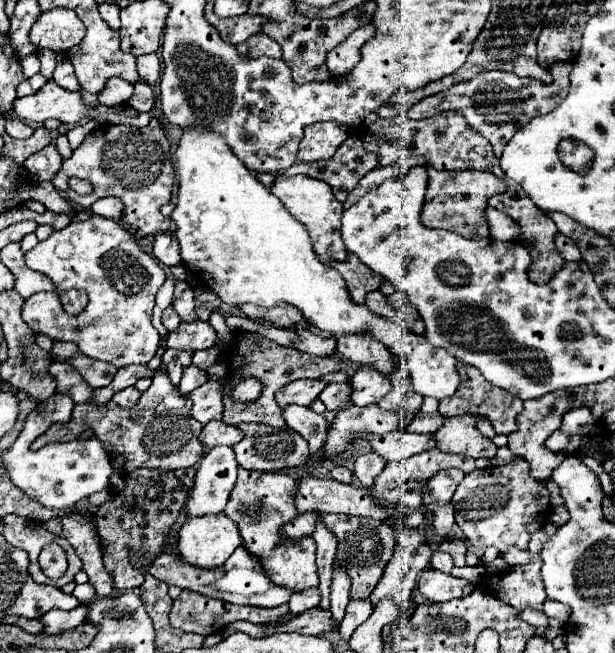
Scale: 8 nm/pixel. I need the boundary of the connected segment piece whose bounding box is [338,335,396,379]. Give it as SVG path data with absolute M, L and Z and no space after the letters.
M342 335L338 337L338 353L364 367L372 367L378 373L382 373L384 377L392 379L394 373L394 359L390 355L390 351L386 351L386 347L382 347L382 343L370 339L370 335Z

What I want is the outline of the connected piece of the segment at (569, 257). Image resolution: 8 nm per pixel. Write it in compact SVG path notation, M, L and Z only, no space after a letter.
M560 232L555 237L556 248L560 256L566 261L579 261L581 260L581 252L571 239L562 235Z

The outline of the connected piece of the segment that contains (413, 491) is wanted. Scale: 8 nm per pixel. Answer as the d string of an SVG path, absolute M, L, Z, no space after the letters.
M430 449L430 451L424 451L424 453L418 453L418 455L410 457L404 463L386 463L384 471L374 481L372 495L376 499L380 499L382 503L394 503L396 507L400 507L404 511L414 511L414 509L418 509L422 505L422 493L420 493L422 483L426 483L440 469L450 469L450 467L458 467L464 473L470 473L470 471L476 469L475 459L466 457L466 455L442 453L440 449Z

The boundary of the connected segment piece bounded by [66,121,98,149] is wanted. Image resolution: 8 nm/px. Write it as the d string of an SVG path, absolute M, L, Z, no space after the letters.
M88 121L88 123L84 123L84 125L76 125L74 129L70 129L70 131L66 133L66 137L68 137L68 141L70 141L72 149L76 149L76 147L82 143L82 139L84 139L90 131L94 131L96 127L98 127L98 123Z

